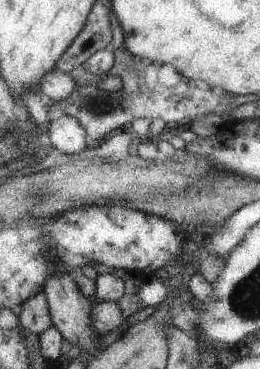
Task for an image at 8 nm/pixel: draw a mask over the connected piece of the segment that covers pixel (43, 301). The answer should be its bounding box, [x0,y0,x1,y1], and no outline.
[16,291,54,336]

